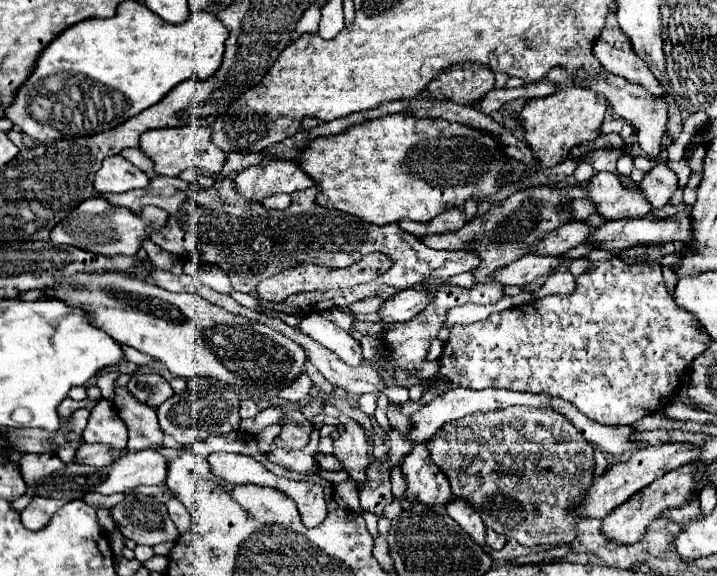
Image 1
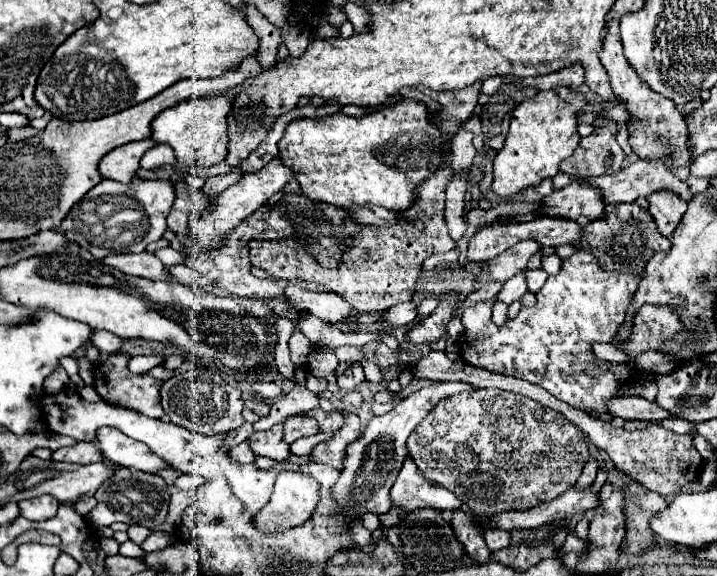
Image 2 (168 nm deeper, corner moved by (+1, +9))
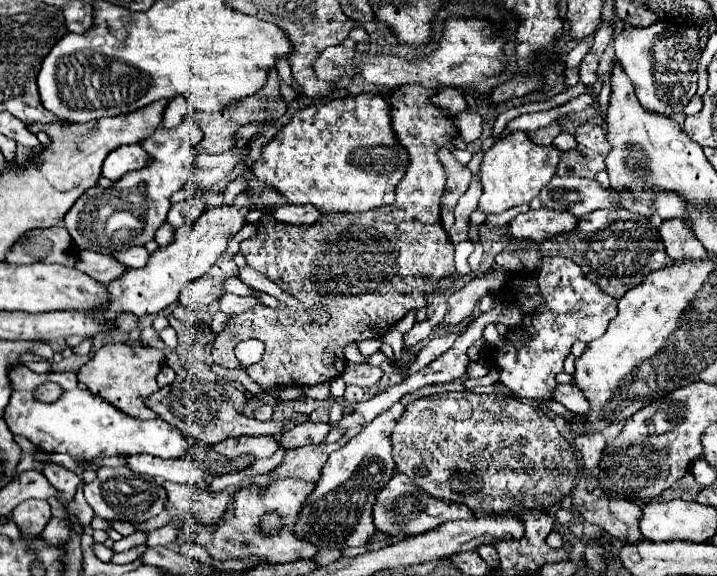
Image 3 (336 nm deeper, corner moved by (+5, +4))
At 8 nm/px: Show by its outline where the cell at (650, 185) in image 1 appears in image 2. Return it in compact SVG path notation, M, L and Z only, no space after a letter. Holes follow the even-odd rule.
M653 192L651 196L647 196L647 202L649 202L649 214L655 218L659 232L671 238L673 230L687 212L687 204L683 204L679 196L671 196L671 192Z

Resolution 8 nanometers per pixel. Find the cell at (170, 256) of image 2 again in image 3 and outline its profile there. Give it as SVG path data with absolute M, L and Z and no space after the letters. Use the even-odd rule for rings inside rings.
M127 247L123 251L111 253L111 257L125 267L143 267L149 259L149 251L145 247Z

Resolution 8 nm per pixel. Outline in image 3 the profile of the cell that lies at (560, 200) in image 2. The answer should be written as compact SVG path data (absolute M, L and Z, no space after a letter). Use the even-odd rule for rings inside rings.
M541 207L539 211L519 213L507 223L507 237L517 241L541 243L555 233L565 233L575 229L577 219L567 211L551 211Z

